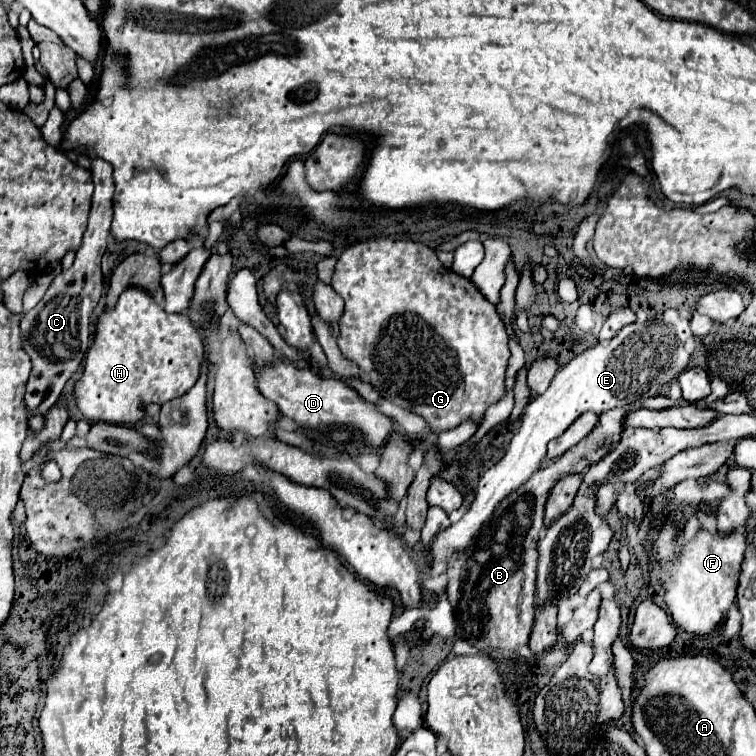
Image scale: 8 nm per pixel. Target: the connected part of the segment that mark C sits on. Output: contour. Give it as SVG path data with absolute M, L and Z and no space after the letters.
M91 160L93 162L94 192L91 199L91 214L89 226L83 234L83 242L75 254L75 262L71 268L59 274L59 280L53 280L43 300L23 314L21 318L21 340L23 350L29 354L33 362L31 376L27 380L25 390L25 408L27 418L35 414L45 414L61 396L67 380L77 372L79 364L83 362L89 344L91 344L91 316L99 304L103 294L103 274L101 274L101 258L107 250L107 240L111 232L113 220L113 178L111 178L111 164L105 160Z

